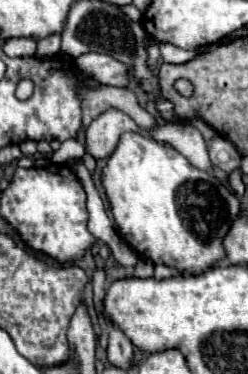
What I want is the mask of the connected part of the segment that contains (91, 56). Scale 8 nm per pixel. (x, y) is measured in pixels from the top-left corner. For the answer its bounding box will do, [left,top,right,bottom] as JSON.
[76,53,130,87]

